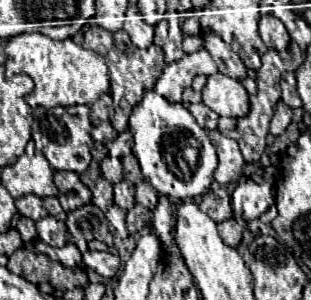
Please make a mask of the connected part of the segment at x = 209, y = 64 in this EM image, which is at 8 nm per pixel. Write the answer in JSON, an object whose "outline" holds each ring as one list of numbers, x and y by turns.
{"outline":[[202,48,194,54,184,54,184,58,174,62,174,64,168,64,164,68,164,74,156,82,154,90,160,96,164,96,166,100,180,104,184,88,188,88,192,84,192,78,196,74,208,76,208,74,214,74,214,72,218,72,218,66,212,60,212,56]]}

